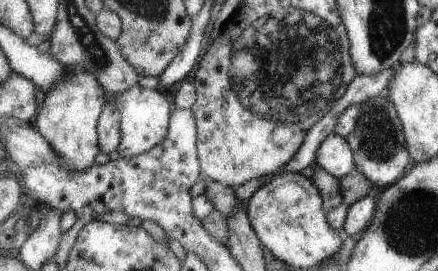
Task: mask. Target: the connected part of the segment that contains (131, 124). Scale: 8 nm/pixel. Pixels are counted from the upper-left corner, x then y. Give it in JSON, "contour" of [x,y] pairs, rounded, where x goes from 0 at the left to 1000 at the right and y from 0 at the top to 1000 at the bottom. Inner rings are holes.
{"contour":[[[308,314],[301,328],[274,343],[242,336],[237,351],[244,354],[240,387],[263,380],[269,391],[279,520],[265,557],[279,583],[311,579],[374,524],[397,410],[370,328],[333,328],[322,314]]]}

